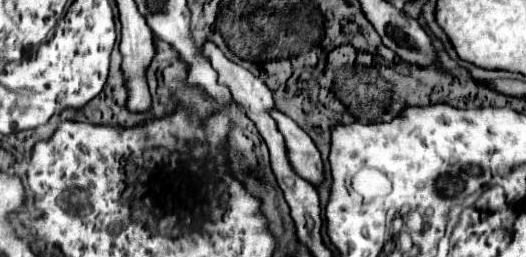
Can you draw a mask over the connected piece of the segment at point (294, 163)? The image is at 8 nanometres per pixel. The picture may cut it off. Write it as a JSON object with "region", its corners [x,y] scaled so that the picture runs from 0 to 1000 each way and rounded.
{"region":[[[515,424],[519,463],[527,471],[527,494],[534,502],[534,525],[542,533],[542,580],[549,580],[549,642],[557,665],[572,673],[576,696],[584,696],[595,720],[606,720],[614,704],[614,634],[606,611],[606,588],[591,533],[542,440]]]}

